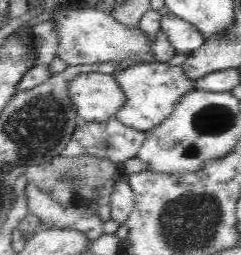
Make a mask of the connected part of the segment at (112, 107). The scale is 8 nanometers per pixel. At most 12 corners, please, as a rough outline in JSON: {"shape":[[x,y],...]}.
{"shape":[[114,73],[79,74],[69,86],[78,115],[116,119],[127,94]]}

